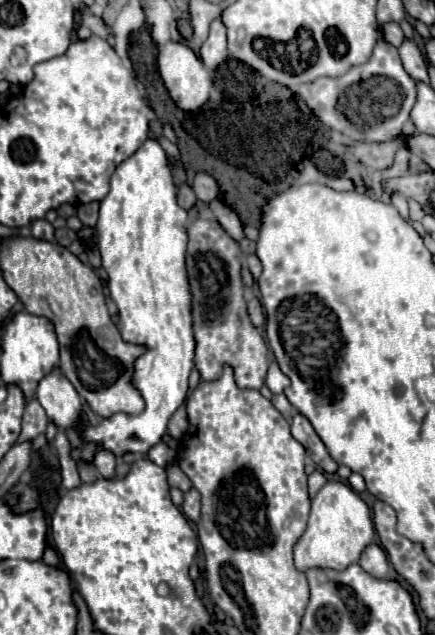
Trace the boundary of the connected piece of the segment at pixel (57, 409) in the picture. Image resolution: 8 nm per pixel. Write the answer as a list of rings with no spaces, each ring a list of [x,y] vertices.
[[[54,366],[40,382],[36,390],[36,398],[46,410],[48,418],[54,420],[56,426],[68,428],[76,426],[82,412],[82,400],[70,380],[62,374],[60,366]]]

